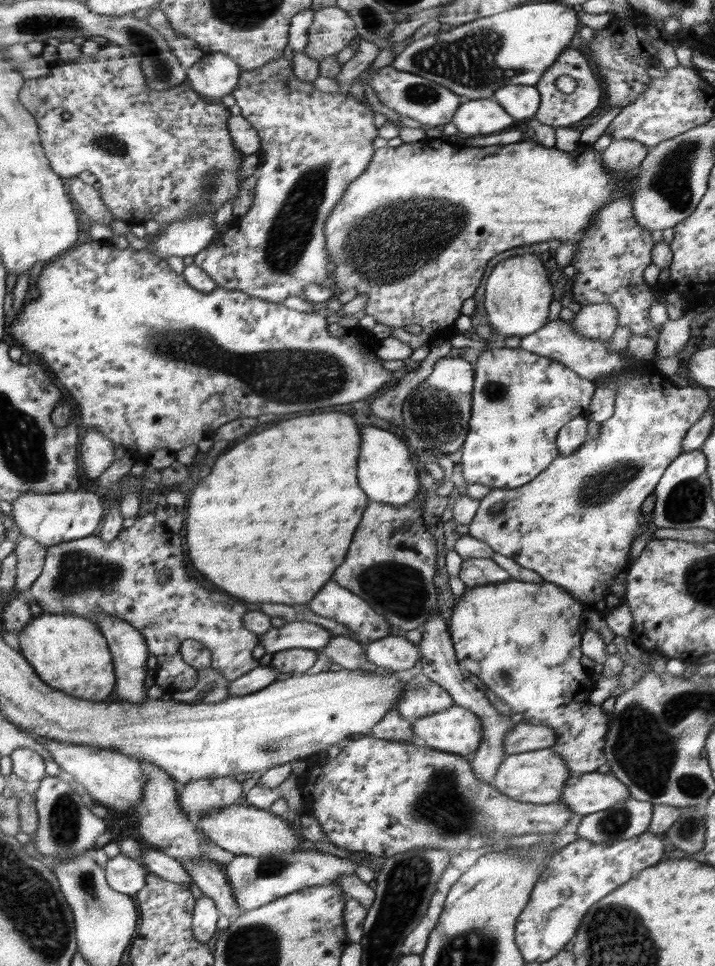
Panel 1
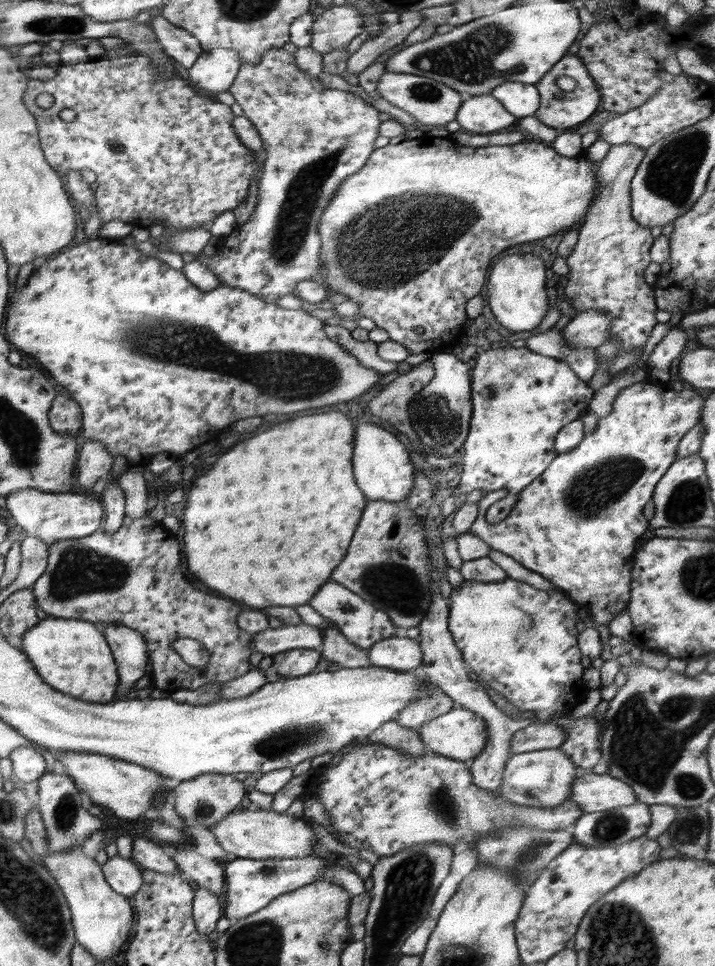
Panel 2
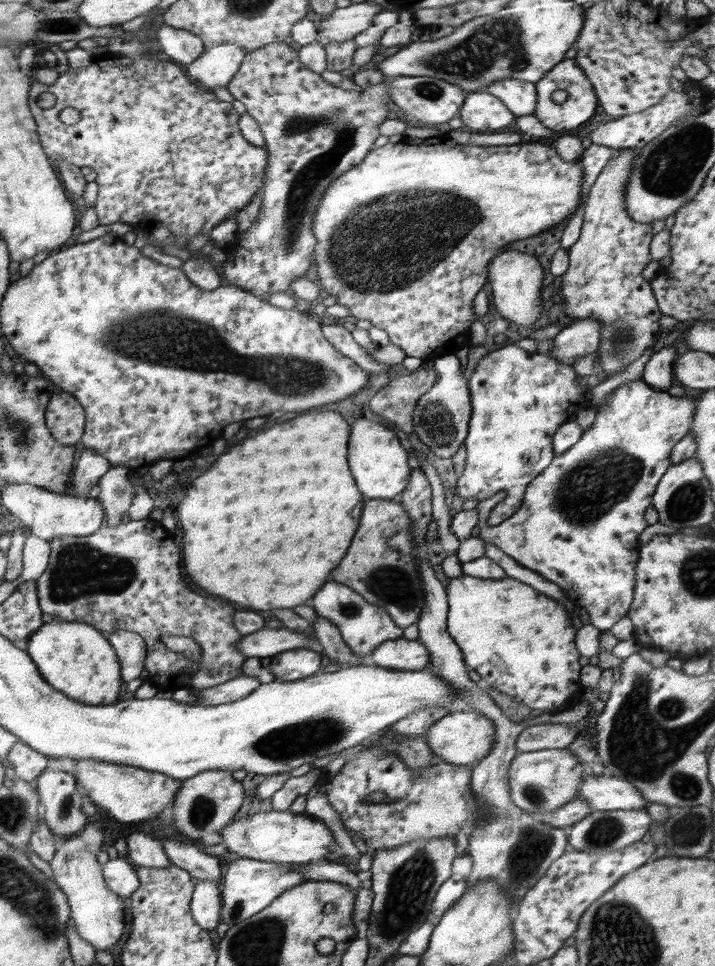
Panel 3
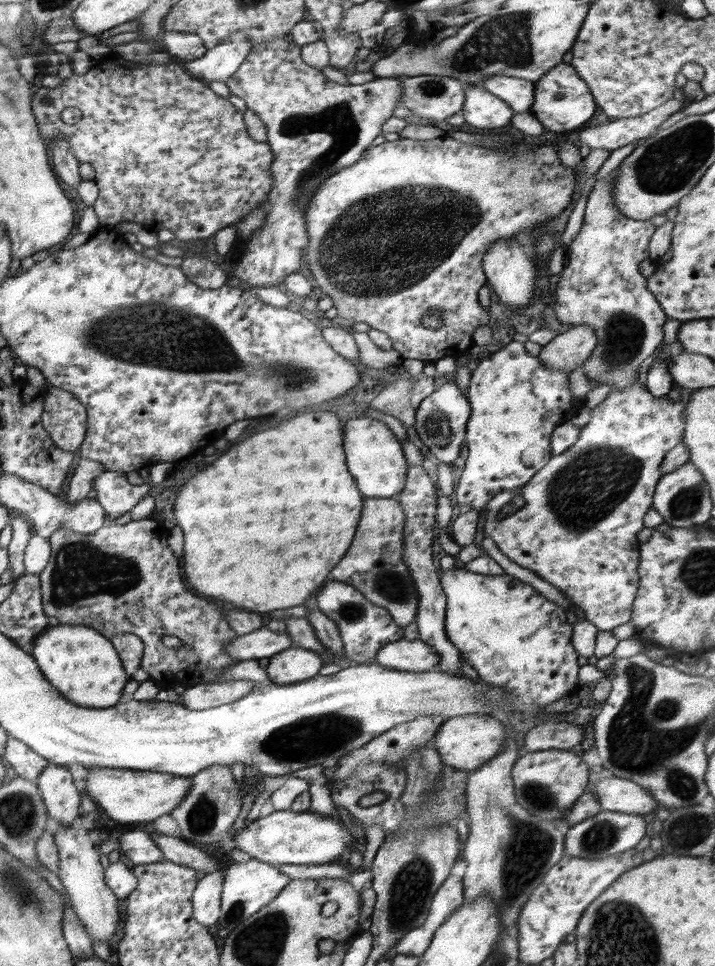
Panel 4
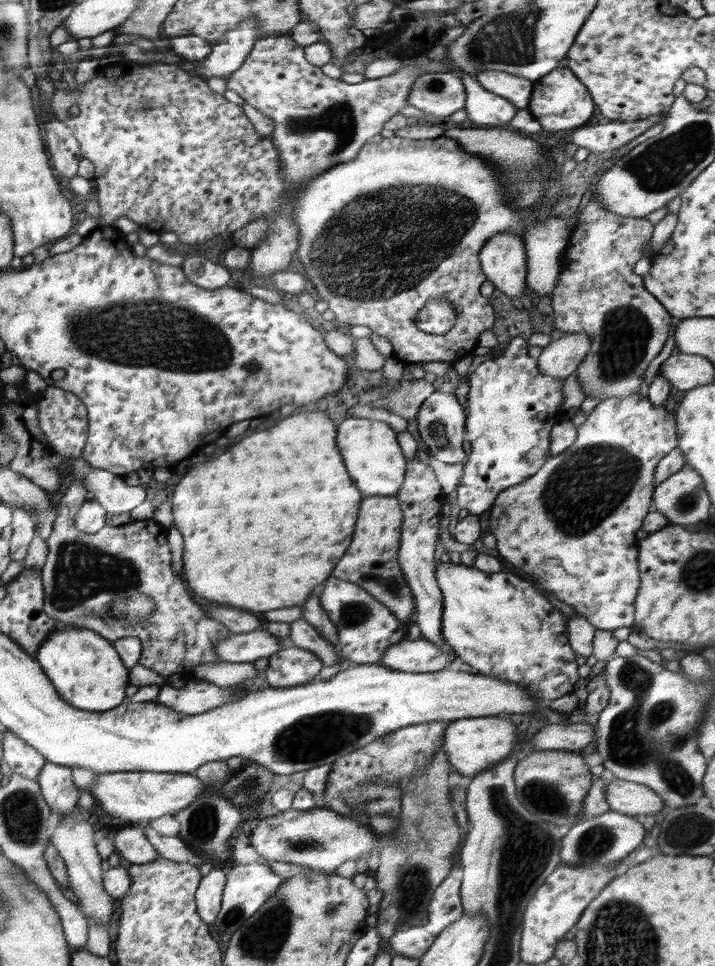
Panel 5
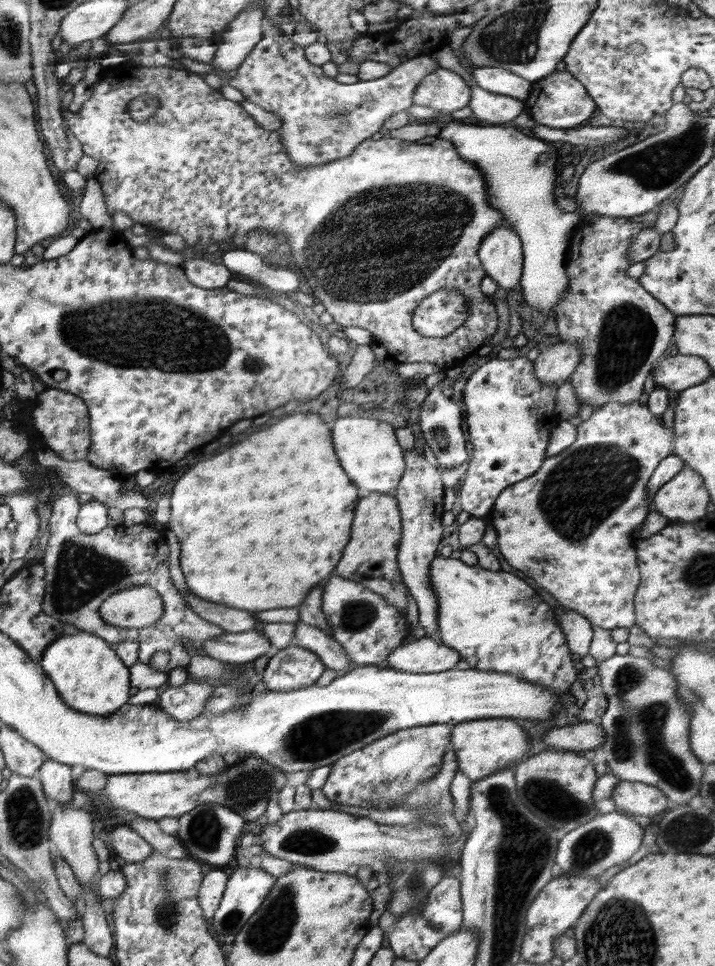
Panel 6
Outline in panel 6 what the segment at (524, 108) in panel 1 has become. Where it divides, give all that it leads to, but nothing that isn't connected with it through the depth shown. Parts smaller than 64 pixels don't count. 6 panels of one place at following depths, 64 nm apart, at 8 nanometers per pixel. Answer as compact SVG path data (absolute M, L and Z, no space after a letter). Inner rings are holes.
M499 67L478 68L472 70L471 74L478 87L496 94L506 94L506 96L518 98L518 100L522 100L522 103L530 94L532 87L530 81Z

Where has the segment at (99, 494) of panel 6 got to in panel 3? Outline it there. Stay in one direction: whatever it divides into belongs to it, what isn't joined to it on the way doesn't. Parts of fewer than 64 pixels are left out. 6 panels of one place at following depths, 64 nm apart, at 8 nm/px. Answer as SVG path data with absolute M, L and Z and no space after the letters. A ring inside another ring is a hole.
M126 465L113 466L98 482L101 490L99 498L105 501L106 523L110 528L122 522L131 504L133 488L127 482L130 470Z

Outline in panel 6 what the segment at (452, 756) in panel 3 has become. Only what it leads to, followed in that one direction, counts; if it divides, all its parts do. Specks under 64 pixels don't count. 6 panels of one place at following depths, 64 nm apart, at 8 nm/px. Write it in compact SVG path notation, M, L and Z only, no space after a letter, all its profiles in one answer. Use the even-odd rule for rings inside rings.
M498 717L493 719L476 719L462 721L452 727L449 748L456 752L457 767L473 782L492 773L515 766L518 758L525 756L530 750L526 731L513 719Z

